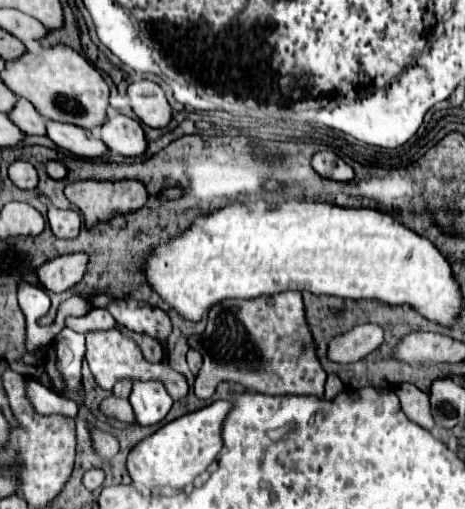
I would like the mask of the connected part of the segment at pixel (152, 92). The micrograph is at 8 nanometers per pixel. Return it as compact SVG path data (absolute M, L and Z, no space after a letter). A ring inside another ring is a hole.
M134 81L128 87L128 97L130 107L144 125L166 127L174 117L164 89L154 81Z

